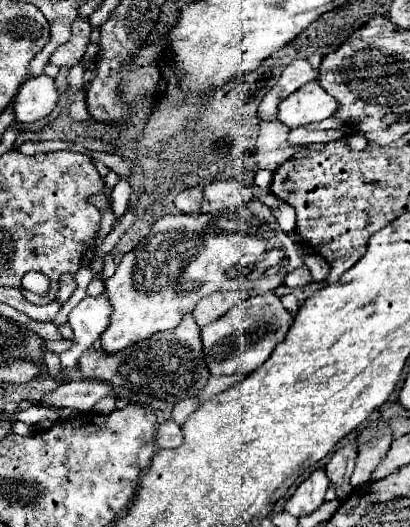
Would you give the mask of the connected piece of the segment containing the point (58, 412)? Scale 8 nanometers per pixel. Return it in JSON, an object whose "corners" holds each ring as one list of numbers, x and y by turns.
{"corners":[[32,405,26,411,16,413,16,419,24,421,28,425,36,425,40,421,52,421,52,423,56,423,60,417,62,417,62,409,56,409,56,407,36,407,36,405]]}

